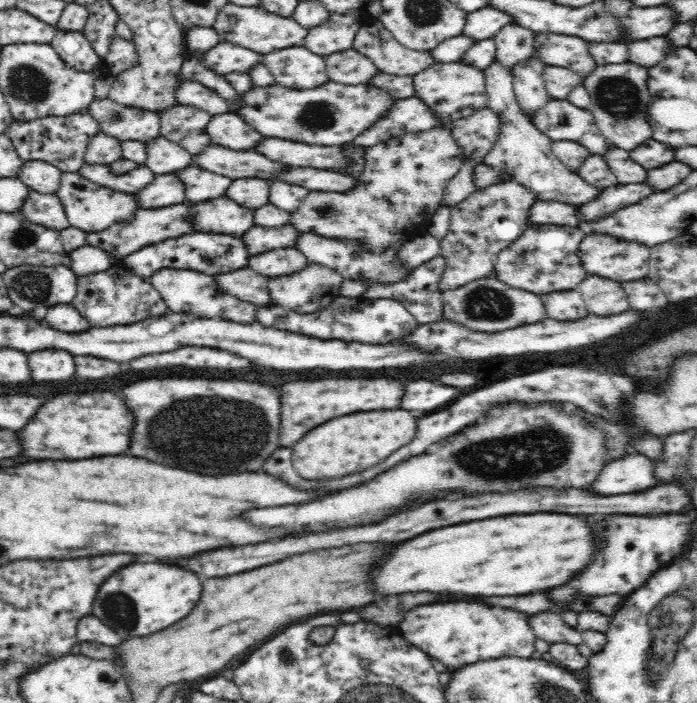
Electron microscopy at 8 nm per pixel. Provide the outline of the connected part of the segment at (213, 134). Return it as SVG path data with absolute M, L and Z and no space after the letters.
M235 112L211 115L206 132L210 142L232 150L248 150L264 140Z

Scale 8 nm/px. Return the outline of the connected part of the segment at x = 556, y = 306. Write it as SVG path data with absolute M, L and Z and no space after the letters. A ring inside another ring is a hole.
M576 290L552 292L544 296L544 306L550 318L556 320L576 320L588 314L582 296Z

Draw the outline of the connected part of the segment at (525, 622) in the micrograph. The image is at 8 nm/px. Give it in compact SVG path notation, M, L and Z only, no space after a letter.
M448 602L420 606L400 622L402 636L420 646L426 654L452 668L450 672L485 660L504 657L529 659L535 650L536 634L530 629L529 615L510 608L488 606L482 602Z

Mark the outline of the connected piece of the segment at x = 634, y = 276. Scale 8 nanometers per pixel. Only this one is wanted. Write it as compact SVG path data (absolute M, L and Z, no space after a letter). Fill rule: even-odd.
M588 234L584 244L580 244L580 260L584 260L584 270L588 276L604 276L612 280L640 280L648 276L648 254L650 248L642 243L632 244L624 240L614 240L612 236Z

